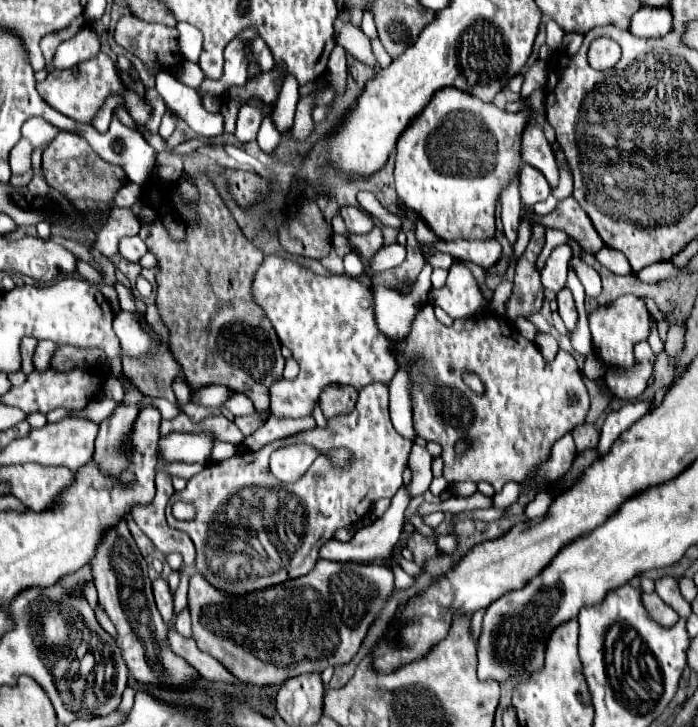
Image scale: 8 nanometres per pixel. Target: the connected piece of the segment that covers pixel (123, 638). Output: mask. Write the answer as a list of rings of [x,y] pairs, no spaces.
[[[123,519],[117,523],[117,527],[113,527],[113,531],[109,531],[109,535],[105,535],[105,539],[101,539],[97,545],[97,557],[89,561],[89,567],[93,571],[99,603],[117,627],[117,645],[123,651],[123,659],[133,679],[141,685],[155,685],[165,691],[191,691],[203,677],[197,675],[197,671],[193,671],[185,659],[173,655],[167,641],[169,627],[163,623],[153,601],[147,563],[139,553]]]

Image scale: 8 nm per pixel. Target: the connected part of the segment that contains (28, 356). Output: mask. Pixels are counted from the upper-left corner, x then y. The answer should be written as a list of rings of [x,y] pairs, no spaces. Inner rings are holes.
[[[25,337],[21,341],[21,359],[23,359],[23,371],[29,373],[33,369],[33,353],[37,347],[37,339],[33,337]]]

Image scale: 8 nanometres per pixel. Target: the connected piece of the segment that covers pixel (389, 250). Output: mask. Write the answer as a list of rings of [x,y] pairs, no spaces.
[[[398,243],[384,245],[375,256],[372,257],[370,264],[374,272],[381,272],[401,264],[405,256],[406,249],[404,246]]]

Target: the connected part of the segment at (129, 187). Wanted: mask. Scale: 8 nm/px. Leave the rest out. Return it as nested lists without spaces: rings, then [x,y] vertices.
[[[127,181],[122,185],[114,197],[114,203],[118,207],[131,208],[140,198],[141,187]]]

